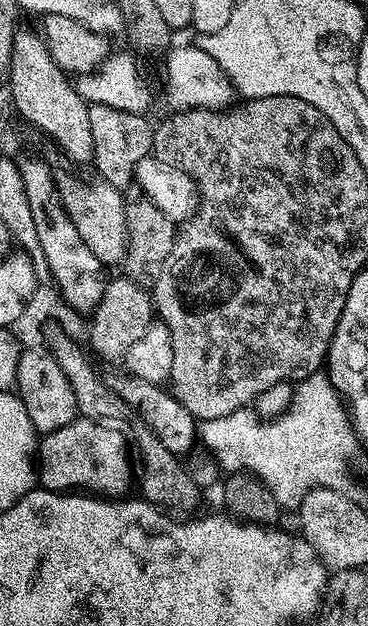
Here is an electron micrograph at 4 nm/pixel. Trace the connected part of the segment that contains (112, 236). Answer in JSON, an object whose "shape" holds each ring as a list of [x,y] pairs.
{"shape":[[[59,173],[56,178],[58,195],[62,198],[64,208],[76,224],[76,232],[80,232],[80,238],[96,256],[96,260],[102,262],[103,267],[118,266],[128,258],[128,231],[126,228],[127,199],[122,199],[123,191],[117,186],[101,180],[94,182],[81,182],[70,174]]]}

